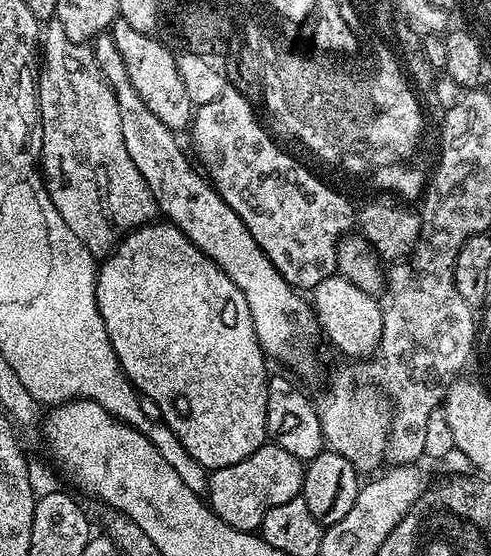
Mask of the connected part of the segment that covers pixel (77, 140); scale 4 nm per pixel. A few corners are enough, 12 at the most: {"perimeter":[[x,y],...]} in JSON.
{"perimeter":[[51,19],[41,175],[91,253],[157,205],[94,51]]}

